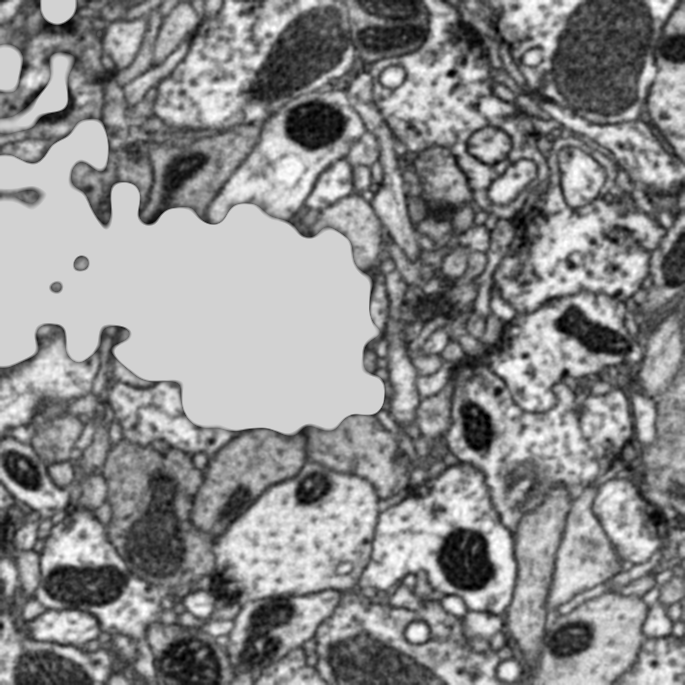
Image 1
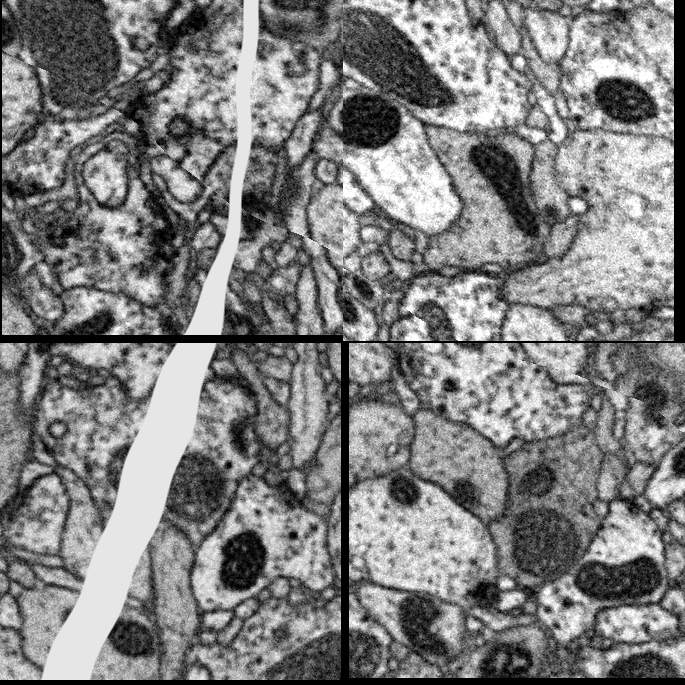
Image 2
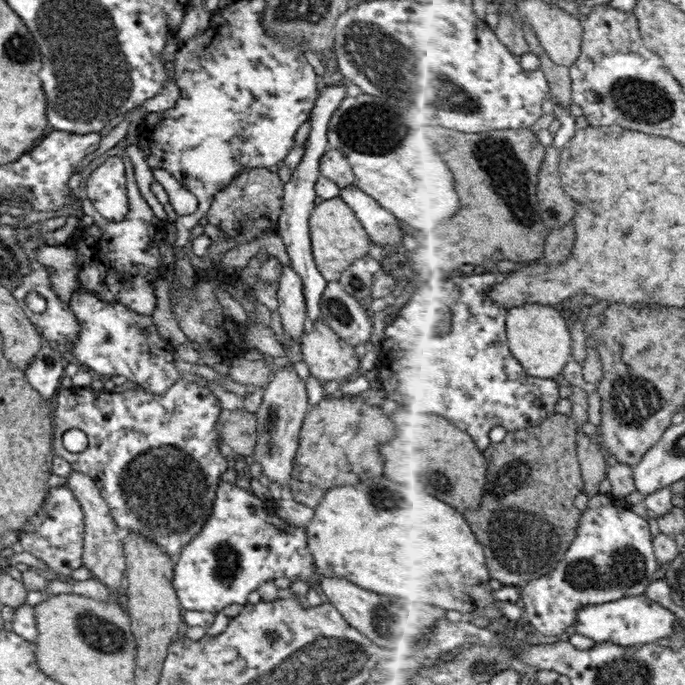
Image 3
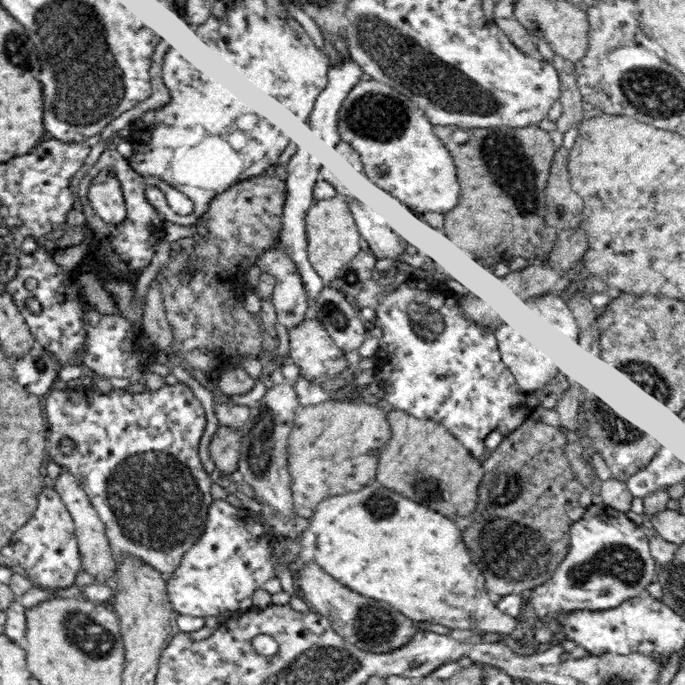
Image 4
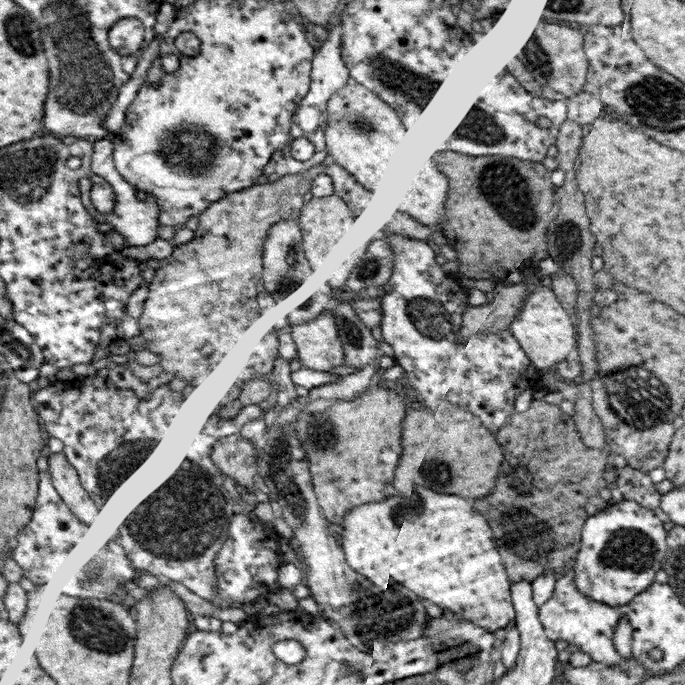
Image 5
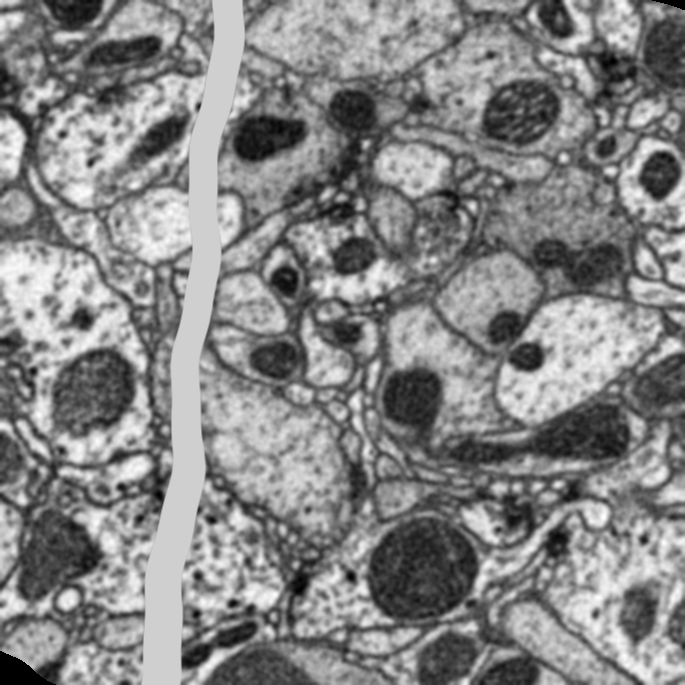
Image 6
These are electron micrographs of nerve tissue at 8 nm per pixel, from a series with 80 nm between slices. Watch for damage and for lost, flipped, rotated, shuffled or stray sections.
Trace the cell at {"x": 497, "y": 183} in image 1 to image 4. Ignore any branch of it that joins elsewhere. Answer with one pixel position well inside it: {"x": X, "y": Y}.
{"x": 129, "y": 246}

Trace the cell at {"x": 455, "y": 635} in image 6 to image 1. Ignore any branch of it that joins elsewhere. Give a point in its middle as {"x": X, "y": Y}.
{"x": 636, "y": 529}

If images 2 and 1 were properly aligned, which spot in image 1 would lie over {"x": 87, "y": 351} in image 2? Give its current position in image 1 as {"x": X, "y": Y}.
{"x": 586, "y": 357}

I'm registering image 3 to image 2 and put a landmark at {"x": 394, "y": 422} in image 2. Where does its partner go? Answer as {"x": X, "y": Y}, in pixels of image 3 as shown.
{"x": 364, "y": 426}

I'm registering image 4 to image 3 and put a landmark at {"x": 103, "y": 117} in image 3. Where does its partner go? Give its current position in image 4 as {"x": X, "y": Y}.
{"x": 96, "y": 120}

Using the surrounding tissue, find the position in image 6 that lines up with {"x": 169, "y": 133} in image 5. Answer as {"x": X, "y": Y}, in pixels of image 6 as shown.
{"x": 74, "y": 403}

